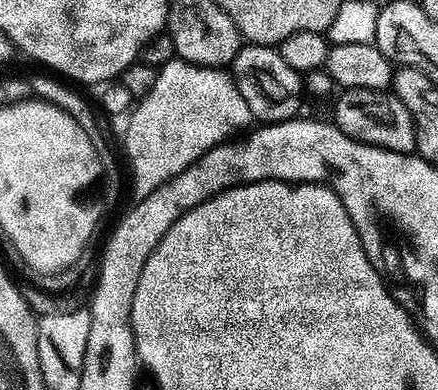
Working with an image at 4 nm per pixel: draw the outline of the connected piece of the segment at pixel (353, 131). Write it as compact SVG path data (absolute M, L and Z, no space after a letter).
M344 88L334 97L334 100L333 123L349 138L390 152L411 154L416 151L415 123L405 102L396 98L394 92L382 88Z

